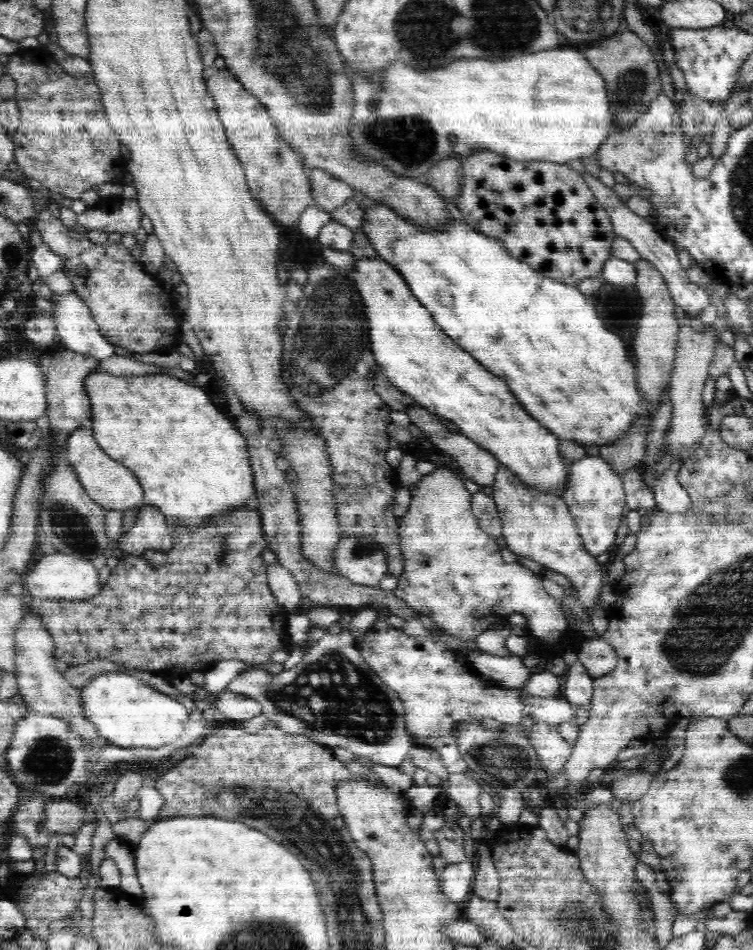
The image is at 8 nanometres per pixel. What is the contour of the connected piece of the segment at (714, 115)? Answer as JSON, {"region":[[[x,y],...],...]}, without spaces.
{"region":[[[689,91],[685,92],[679,104],[682,134],[692,137],[712,132],[724,111],[726,101],[708,102]]]}

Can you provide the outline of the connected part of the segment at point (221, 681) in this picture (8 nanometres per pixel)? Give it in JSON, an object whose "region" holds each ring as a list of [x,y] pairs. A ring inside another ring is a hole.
{"region":[[[236,660],[219,661],[204,670],[206,679],[202,690],[207,694],[218,695],[226,691],[230,682],[244,675],[247,671],[267,670],[273,663],[270,661],[260,665],[248,665],[246,662]]]}

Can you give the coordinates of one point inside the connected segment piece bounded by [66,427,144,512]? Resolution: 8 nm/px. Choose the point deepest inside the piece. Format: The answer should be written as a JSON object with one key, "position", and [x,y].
{"position":[113,486]}

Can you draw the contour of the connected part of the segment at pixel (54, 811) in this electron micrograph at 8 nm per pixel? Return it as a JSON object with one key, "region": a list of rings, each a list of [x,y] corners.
{"region":[[[77,798],[53,799],[44,806],[40,828],[52,833],[76,835],[84,826],[85,803]]]}

